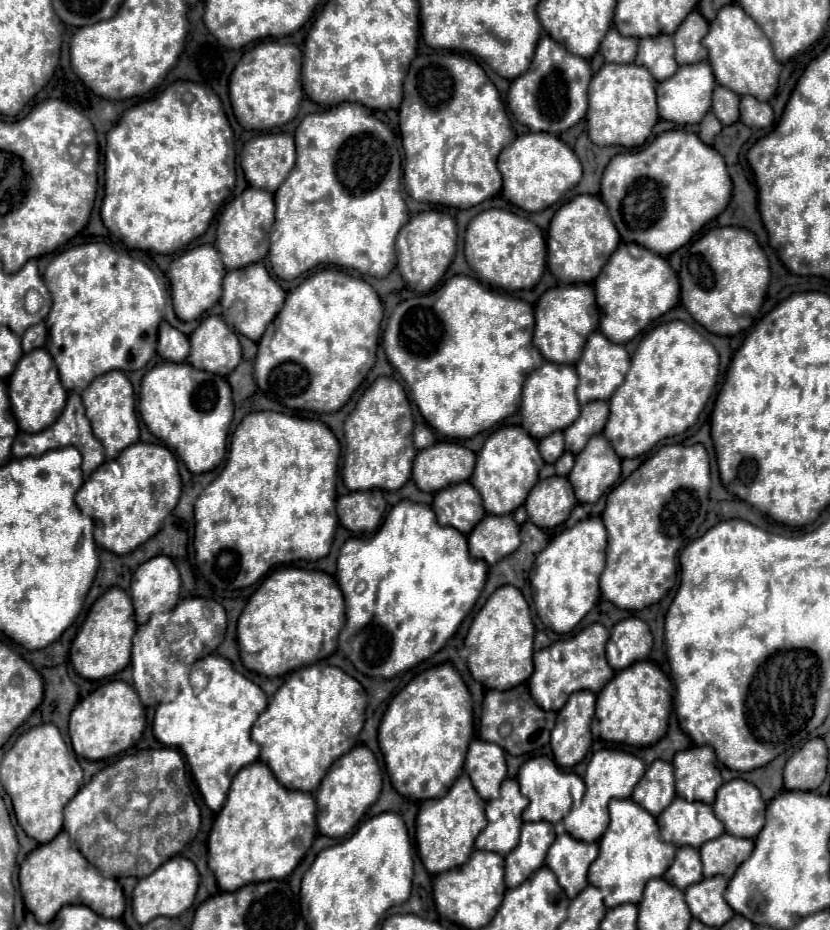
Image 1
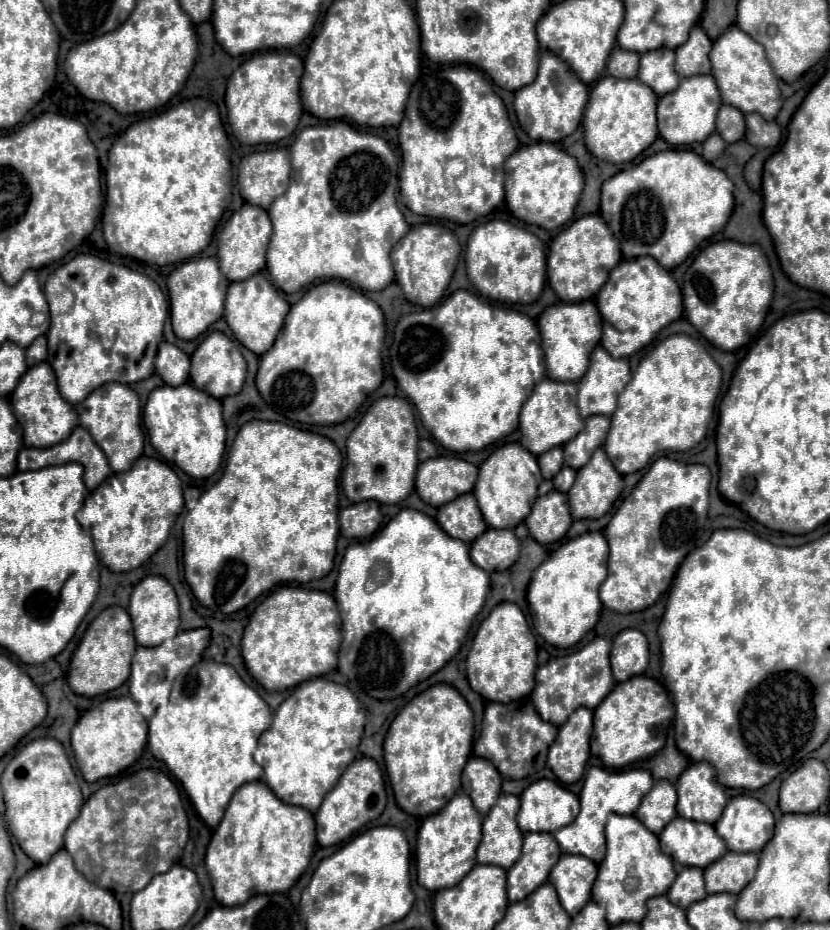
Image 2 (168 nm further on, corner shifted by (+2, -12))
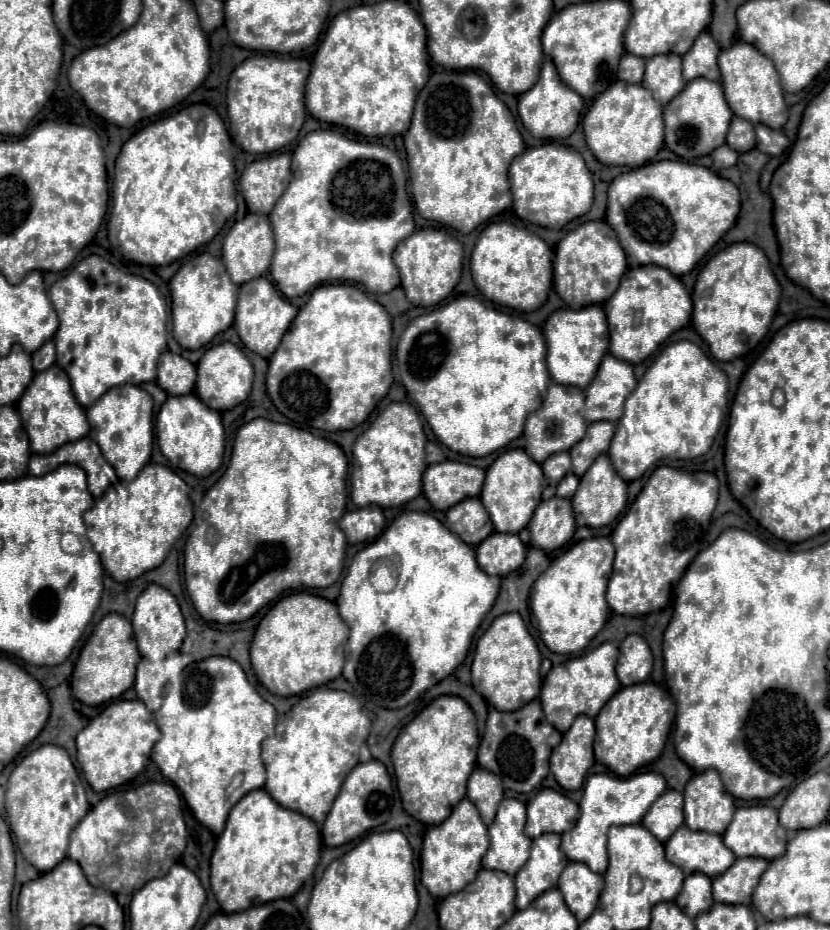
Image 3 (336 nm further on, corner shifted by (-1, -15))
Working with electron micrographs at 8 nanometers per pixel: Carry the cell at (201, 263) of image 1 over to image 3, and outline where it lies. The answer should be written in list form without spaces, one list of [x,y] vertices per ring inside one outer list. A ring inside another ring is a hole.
[[[208,252],[198,254],[180,266],[180,270],[169,282],[169,289],[172,292],[172,332],[182,348],[202,348],[218,332],[232,326],[238,286],[230,280],[222,260],[210,256]]]

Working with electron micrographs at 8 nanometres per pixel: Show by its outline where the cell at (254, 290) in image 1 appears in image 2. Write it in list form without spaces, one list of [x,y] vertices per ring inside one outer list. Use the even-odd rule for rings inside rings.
[[[255,275],[247,281],[237,281],[229,285],[225,301],[225,321],[231,327],[237,341],[243,343],[255,355],[263,355],[267,349],[271,349],[287,313],[289,303],[277,293],[271,281],[263,275]]]

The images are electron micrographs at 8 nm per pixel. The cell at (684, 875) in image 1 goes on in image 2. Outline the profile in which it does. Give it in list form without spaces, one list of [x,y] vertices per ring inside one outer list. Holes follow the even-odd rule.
[[[683,867],[671,885],[667,893],[669,901],[673,905],[679,905],[681,909],[687,909],[691,903],[701,901],[707,897],[705,893],[705,881],[703,881],[703,869],[699,867]]]

